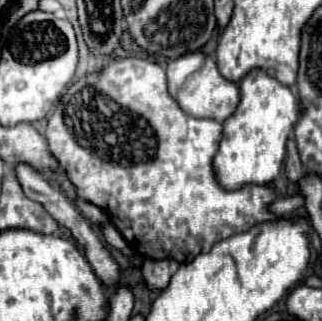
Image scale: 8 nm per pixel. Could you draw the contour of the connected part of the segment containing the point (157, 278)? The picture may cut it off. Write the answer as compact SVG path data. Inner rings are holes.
M146 258L144 266L142 266L144 280L152 290L164 290L176 270L178 270L178 262L172 262L172 260Z

